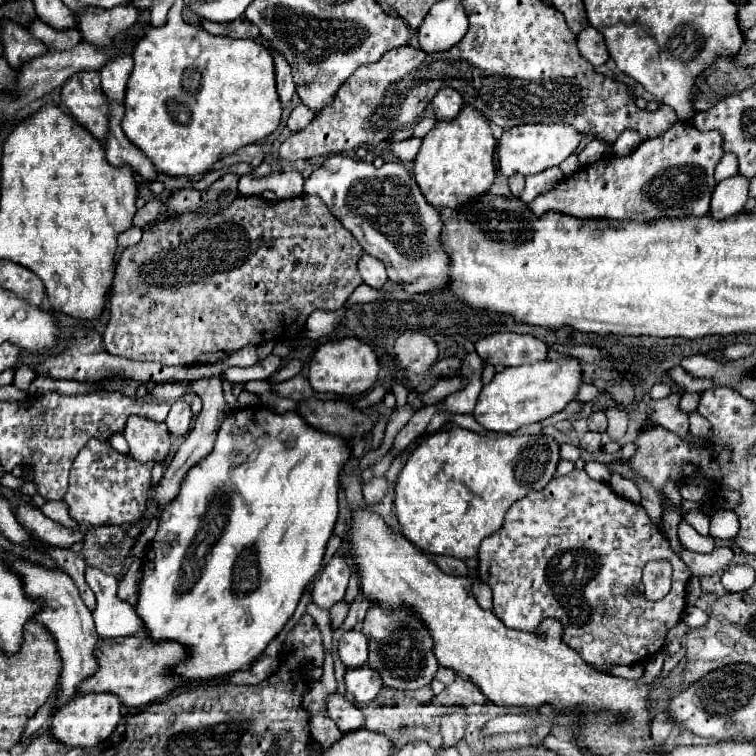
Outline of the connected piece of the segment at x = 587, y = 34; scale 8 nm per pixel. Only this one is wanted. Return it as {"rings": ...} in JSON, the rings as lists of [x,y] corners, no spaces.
{"rings":[[[588,26],[586,30],[582,30],[578,34],[578,52],[594,66],[600,66],[608,60],[608,50],[604,44],[604,38],[592,26]]]}

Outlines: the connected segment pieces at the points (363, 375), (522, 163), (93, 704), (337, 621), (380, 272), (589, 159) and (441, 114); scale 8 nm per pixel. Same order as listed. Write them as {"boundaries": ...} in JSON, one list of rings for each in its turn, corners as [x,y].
{"boundaries":[[[[344,336],[318,346],[308,358],[308,380],[316,392],[336,392],[336,394],[360,394],[366,392],[378,378],[378,358],[374,350],[360,342],[358,338]]],[[[562,124],[514,126],[500,136],[496,150],[494,150],[494,160],[496,160],[498,172],[506,178],[514,174],[530,176],[530,174],[538,174],[546,168],[552,168],[564,162],[576,150],[578,142],[580,142],[580,132],[576,132],[572,126],[562,126]]],[[[82,694],[70,700],[66,706],[62,706],[58,712],[54,712],[50,732],[58,742],[66,746],[90,748],[104,742],[114,732],[114,728],[122,718],[120,710],[122,710],[122,702],[118,702],[114,694]]],[[[342,599],[332,606],[332,608],[329,610],[332,629],[335,630],[340,627],[347,616],[349,608],[350,604],[348,604],[345,599]]],[[[362,252],[360,260],[358,260],[358,272],[360,272],[362,280],[372,288],[382,288],[382,284],[388,278],[384,264],[366,252]]],[[[592,140],[578,154],[578,162],[580,162],[580,166],[588,166],[588,164],[594,164],[594,162],[606,158],[608,154],[610,154],[610,144],[604,144],[602,140]]],[[[440,88],[432,98],[432,108],[434,108],[436,118],[444,118],[444,120],[454,118],[460,112],[462,104],[464,100],[460,92],[454,88]]]]}

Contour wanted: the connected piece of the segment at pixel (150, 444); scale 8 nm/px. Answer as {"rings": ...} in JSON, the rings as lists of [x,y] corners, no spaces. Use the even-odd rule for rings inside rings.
{"rings":[[[130,416],[124,428],[130,456],[138,462],[162,462],[170,452],[170,434],[166,422],[156,422],[144,416]]]}

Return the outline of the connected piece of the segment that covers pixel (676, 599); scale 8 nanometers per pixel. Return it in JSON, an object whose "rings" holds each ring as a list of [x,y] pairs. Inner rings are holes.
{"rings":[[[574,470],[570,472],[568,476],[554,476],[542,490],[538,492],[530,492],[526,498],[518,500],[506,514],[504,518],[504,526],[488,536],[486,540],[482,540],[482,546],[480,546],[480,552],[478,552],[478,558],[480,558],[480,564],[478,564],[478,578],[488,584],[492,588],[492,600],[494,600],[494,614],[510,628],[518,628],[518,630],[532,630],[532,628],[538,628],[540,620],[542,618],[556,618],[562,622],[564,626],[564,644],[568,644],[570,648],[574,648],[582,660],[590,666],[594,666],[596,670],[602,670],[602,672],[608,672],[610,666],[616,666],[616,664],[634,664],[634,662],[642,662],[650,656],[654,656],[662,646],[664,646],[664,638],[666,638],[666,632],[680,622],[680,616],[682,616],[682,610],[686,606],[686,582],[690,578],[690,570],[688,566],[670,550],[670,544],[666,540],[666,536],[658,530],[658,526],[648,518],[646,510],[640,506],[640,504],[632,504],[620,496],[616,496],[612,492],[612,488],[606,484],[606,482],[598,482],[598,480],[592,480],[586,476],[584,470]],[[650,560],[668,560],[672,564],[672,590],[658,602],[652,602],[648,600],[646,596],[640,594],[640,578],[642,578],[642,568],[646,566],[646,562]]]}

